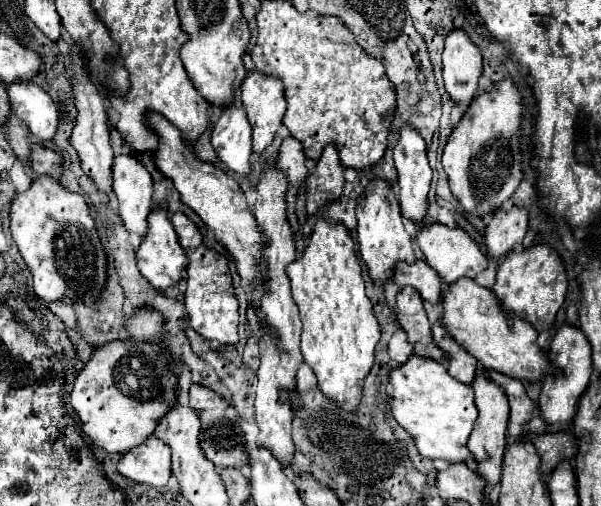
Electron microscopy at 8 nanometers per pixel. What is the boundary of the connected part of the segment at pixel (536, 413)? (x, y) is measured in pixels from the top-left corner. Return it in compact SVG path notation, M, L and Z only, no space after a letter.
M487 371L487 375L497 385L501 385L509 397L509 405L511 405L511 417L509 417L509 429L507 429L509 439L517 439L523 433L545 433L547 431L549 425L541 421L539 405L527 397L525 385L521 381L501 375L497 371Z

